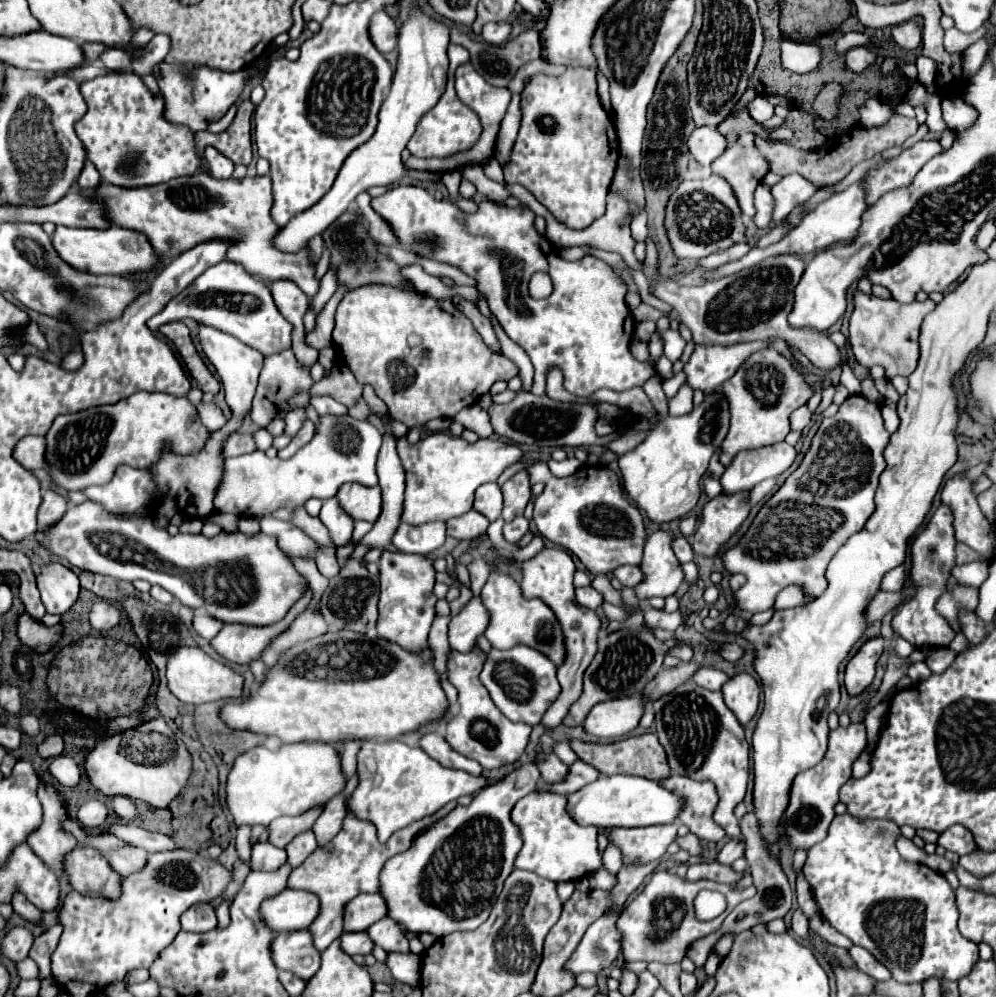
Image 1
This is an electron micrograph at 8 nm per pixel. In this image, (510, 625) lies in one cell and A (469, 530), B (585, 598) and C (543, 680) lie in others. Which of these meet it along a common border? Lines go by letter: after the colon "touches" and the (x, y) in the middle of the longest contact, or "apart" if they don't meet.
A: apart
B: apart
C: touches (529, 647)

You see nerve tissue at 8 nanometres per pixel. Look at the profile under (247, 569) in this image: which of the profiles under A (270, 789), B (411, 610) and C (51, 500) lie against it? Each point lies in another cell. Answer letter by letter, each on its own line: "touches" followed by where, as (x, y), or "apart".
A: apart
B: apart
C: touches (57, 524)

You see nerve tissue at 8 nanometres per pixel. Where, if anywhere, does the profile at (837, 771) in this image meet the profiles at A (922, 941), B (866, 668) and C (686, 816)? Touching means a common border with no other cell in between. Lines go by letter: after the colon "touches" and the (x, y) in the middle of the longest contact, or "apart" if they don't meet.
A: touches (825, 836)
B: apart
C: apart

